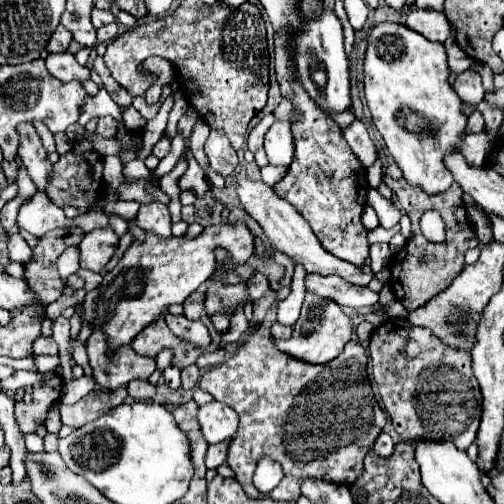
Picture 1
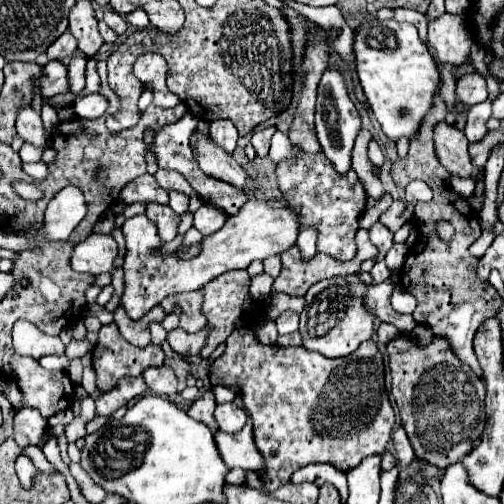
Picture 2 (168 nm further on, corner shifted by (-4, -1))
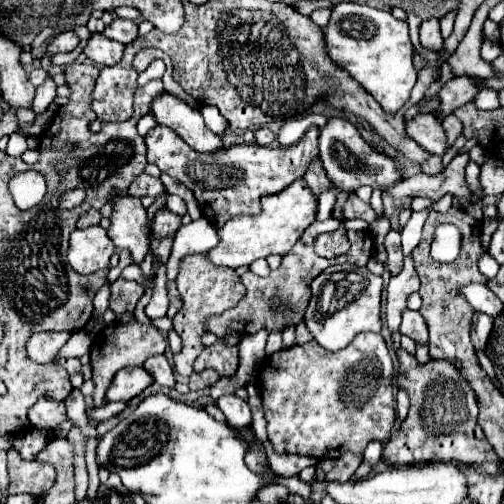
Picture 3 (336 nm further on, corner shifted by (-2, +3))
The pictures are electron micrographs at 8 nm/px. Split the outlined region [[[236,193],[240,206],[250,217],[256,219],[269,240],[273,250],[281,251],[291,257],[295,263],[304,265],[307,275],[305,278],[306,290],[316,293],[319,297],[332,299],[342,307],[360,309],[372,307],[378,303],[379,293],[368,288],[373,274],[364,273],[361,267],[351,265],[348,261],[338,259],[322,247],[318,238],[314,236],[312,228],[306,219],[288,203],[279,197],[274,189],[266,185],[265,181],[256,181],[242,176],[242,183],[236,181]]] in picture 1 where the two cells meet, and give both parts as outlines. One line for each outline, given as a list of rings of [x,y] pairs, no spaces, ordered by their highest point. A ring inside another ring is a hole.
[[[242,176],[242,183],[236,181],[236,193],[240,200],[240,206],[248,213],[250,217],[256,219],[262,227],[265,236],[269,240],[269,246],[273,250],[281,251],[291,257],[295,263],[302,263],[307,274],[318,274],[321,276],[342,277],[347,283],[354,285],[367,286],[373,274],[364,273],[361,267],[351,265],[348,261],[338,259],[322,247],[318,238],[314,236],[312,228],[307,224],[306,219],[288,203],[288,201],[279,197],[274,189],[266,185],[265,181],[256,181]]]
[[[307,274],[305,286],[307,291],[316,293],[319,297],[332,299],[342,307],[360,309],[362,307],[372,307],[379,302],[379,293],[374,293],[368,286],[347,283],[345,279],[335,275]]]

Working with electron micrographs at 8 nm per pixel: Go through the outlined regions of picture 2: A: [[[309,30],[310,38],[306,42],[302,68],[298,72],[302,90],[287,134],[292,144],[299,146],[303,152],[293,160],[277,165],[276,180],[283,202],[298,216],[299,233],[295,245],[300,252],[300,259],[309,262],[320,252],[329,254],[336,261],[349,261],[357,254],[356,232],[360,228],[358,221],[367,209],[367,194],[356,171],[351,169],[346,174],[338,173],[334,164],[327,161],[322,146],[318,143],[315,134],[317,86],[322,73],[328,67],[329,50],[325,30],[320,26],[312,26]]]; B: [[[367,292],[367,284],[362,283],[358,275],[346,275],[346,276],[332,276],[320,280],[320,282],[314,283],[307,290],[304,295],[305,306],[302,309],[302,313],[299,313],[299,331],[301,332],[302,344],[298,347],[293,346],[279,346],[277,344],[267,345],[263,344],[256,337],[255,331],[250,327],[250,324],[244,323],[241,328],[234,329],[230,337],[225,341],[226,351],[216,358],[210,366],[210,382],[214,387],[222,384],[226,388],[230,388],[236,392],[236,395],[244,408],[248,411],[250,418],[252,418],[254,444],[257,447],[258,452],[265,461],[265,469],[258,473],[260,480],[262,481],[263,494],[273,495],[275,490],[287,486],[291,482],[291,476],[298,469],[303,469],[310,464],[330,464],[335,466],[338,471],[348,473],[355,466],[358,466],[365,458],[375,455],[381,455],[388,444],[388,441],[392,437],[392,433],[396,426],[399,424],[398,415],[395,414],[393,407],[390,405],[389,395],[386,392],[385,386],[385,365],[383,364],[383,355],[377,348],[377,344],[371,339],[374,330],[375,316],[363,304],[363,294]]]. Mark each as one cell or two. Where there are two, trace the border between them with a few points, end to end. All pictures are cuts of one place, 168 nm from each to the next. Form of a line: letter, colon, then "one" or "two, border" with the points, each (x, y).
A: two, border (299, 231), (311, 226), (316, 230), (315, 243), (318, 251)
B: two, border (370, 339), (363, 341), (348, 355), (333, 358), (301, 346)

